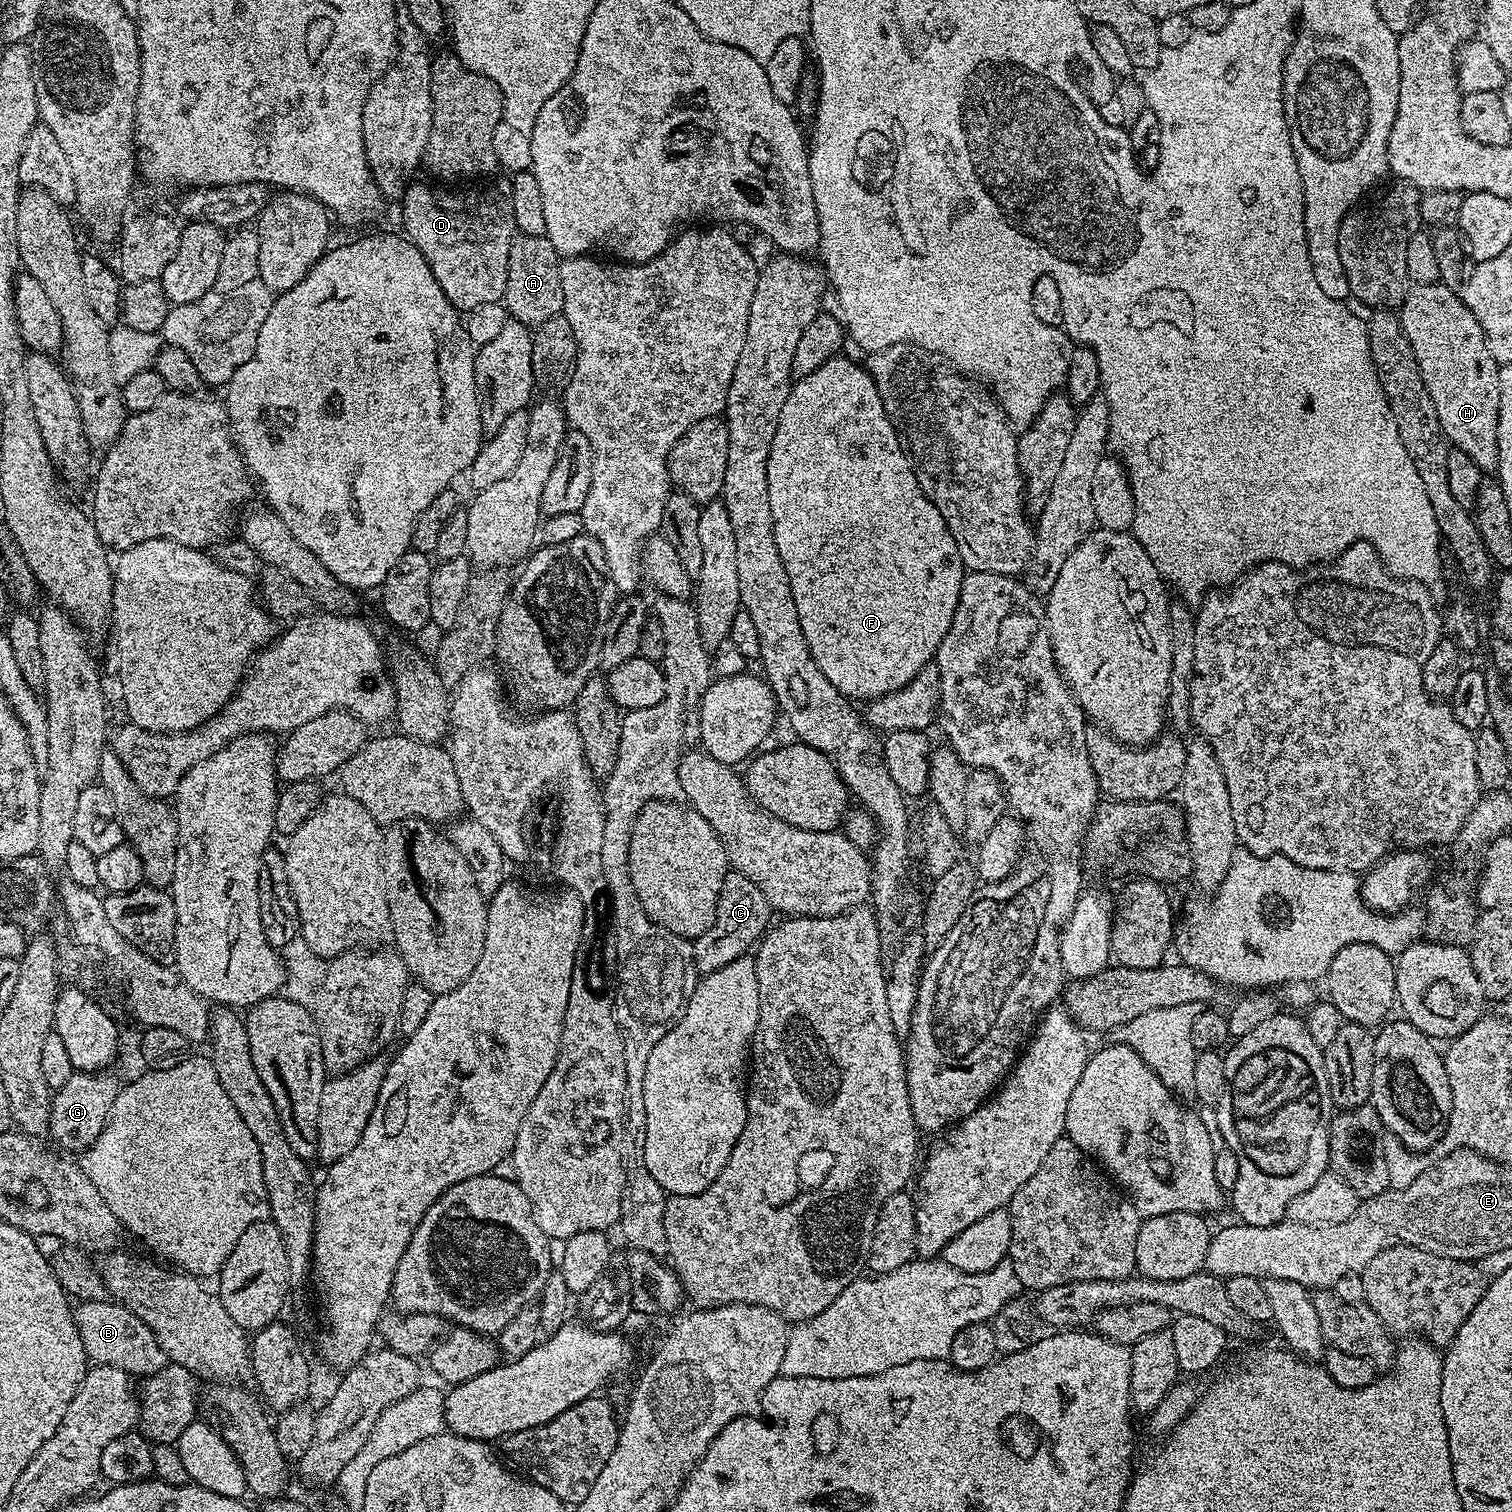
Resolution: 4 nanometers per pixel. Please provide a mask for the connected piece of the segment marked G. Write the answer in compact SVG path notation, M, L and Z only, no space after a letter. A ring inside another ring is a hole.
M73 1071L72 1077L66 1082L66 1086L55 1089L50 1100L48 1131L51 1139L56 1139L65 1148L65 1150L63 1149L65 1153L83 1153L84 1149L98 1138L98 1134L102 1134L118 1091L118 1084L104 1075L108 1074Z

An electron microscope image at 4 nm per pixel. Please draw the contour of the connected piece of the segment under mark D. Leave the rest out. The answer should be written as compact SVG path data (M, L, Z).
M409 183L402 193L404 200L403 235L426 258L442 294L457 310L467 310L482 306L485 302L501 302L506 290L506 262L510 258L510 242L517 235L514 222L514 202L510 202L509 185L500 184L497 188L456 188Z

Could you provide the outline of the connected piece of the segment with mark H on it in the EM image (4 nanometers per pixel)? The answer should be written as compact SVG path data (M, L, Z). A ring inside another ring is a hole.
M1439 282L1409 287L1398 315L1449 445L1462 450L1462 454L1480 467L1481 473L1495 473L1500 466L1498 378L1501 365L1497 364L1494 354L1490 354L1478 318L1474 318L1453 289Z

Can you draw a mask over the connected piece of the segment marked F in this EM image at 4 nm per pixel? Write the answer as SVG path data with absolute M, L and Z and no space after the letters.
M837 354L818 366L814 374L806 374L793 383L790 394L782 405L782 414L778 414L778 430L774 430L774 442L770 446L766 482L770 514L774 518L774 546L778 546L778 554L782 554L782 566L786 566L786 578L790 578L790 594L794 594L794 606L798 606L798 622L802 624L806 646L818 670L822 670L822 674L826 674L826 678L834 682L843 696L857 696L863 702L871 702L877 696L896 692L909 684L923 668L933 663L942 638L946 638L950 630L966 569L962 554L958 554L954 534L950 534L938 506L934 506L934 502L926 498L922 486L918 486L912 461L904 453L904 447L900 445L894 426L882 406L882 398L878 398L878 386L874 386L874 378L870 378L863 363L855 364L854 361L847 360L844 354Z

